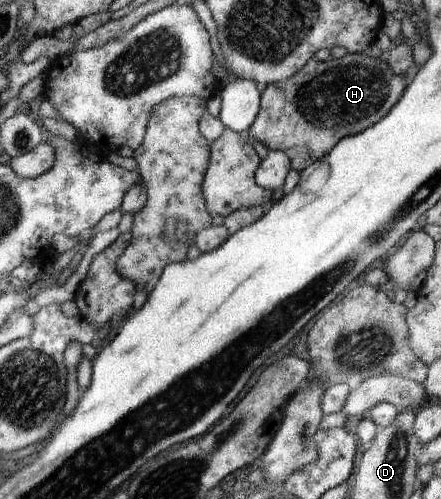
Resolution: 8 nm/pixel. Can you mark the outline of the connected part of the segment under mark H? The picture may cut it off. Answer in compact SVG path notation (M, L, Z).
M349 53L326 62L311 58L291 79L266 85L263 93L260 93L259 113L246 137L249 142L252 139L261 142L269 150L283 151L292 169L300 173L310 162L323 159L344 137L357 135L383 119L397 105L405 87L405 75L395 75L384 57Z

